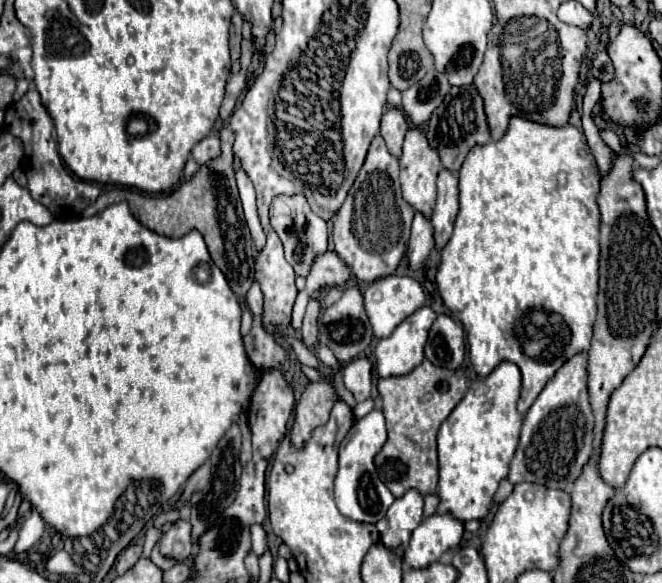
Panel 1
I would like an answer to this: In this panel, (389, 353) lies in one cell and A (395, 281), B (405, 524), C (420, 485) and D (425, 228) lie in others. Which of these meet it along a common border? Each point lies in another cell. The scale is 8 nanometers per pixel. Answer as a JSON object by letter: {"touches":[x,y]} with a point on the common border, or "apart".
{"A":{"touches":[401,322]},"B":"apart","C":{"touches":[403,374]},"D":"apart"}

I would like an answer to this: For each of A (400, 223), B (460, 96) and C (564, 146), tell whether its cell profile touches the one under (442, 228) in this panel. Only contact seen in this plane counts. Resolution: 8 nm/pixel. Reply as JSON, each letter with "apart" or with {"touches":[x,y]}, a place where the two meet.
{"A":"apart","B":{"touches":[450,170]},"C":{"touches":[456,214]}}

